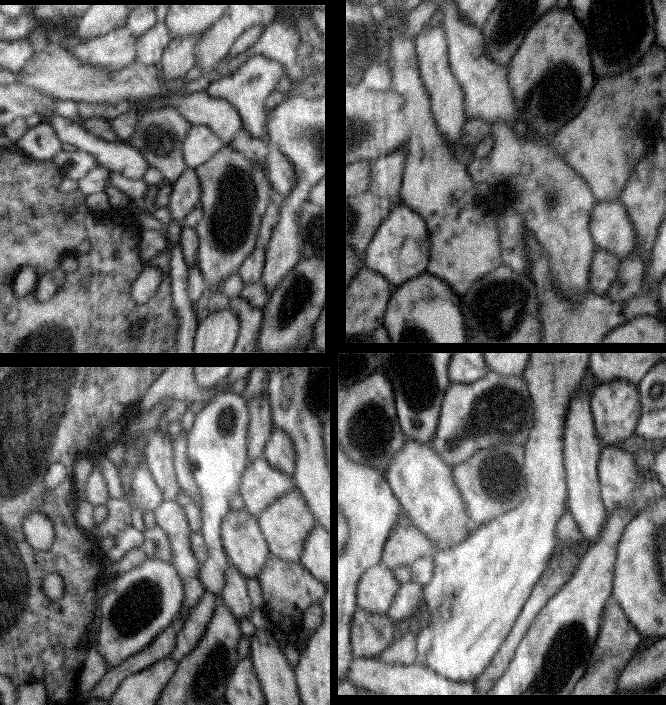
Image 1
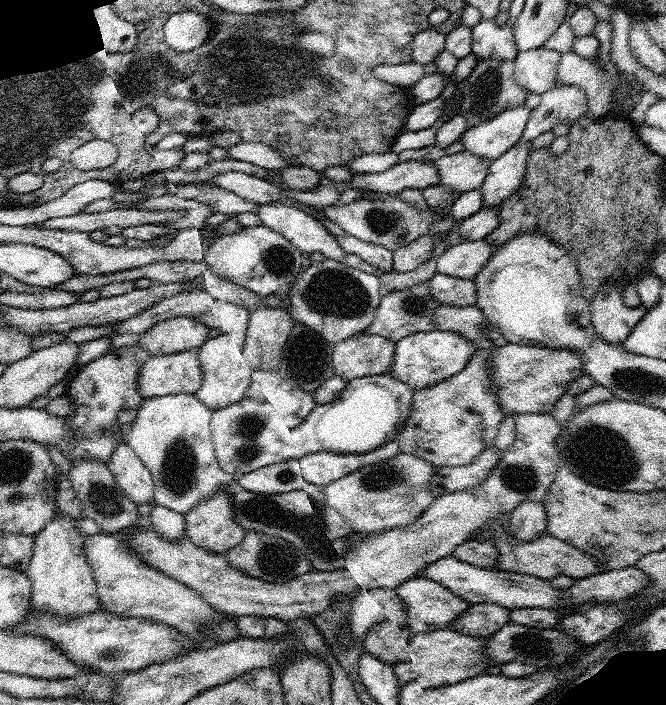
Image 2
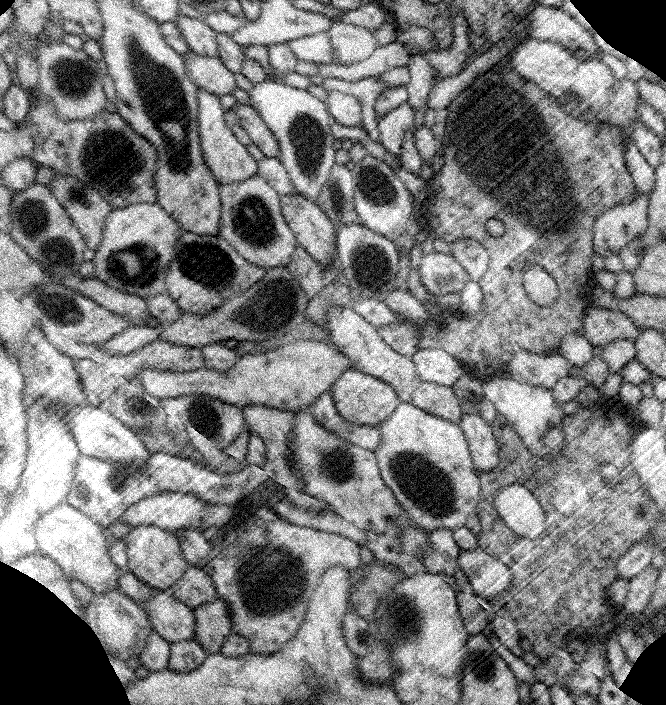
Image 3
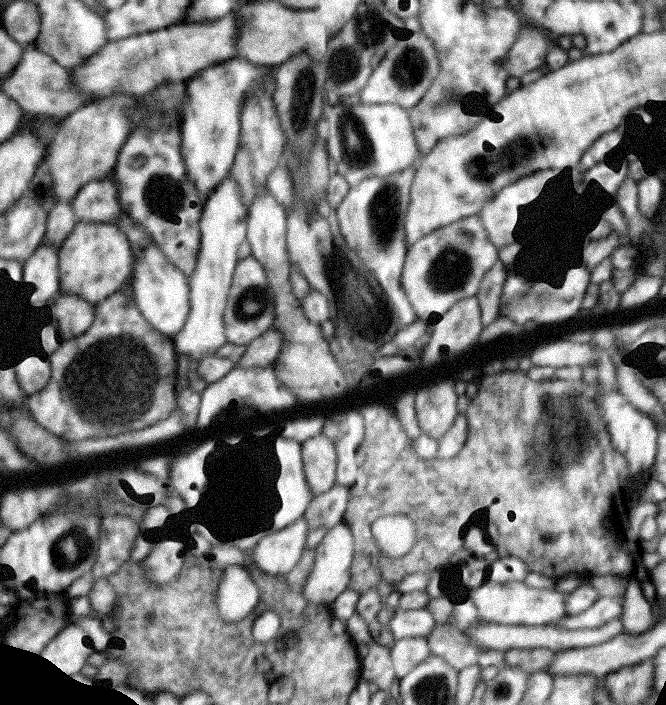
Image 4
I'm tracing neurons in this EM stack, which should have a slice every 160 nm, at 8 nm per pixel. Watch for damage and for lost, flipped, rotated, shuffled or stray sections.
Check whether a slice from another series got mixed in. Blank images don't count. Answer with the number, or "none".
none

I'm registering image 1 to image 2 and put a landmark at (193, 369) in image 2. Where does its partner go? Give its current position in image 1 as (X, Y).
(278, 520)

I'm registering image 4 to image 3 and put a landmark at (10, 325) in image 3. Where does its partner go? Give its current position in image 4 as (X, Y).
(282, 34)

